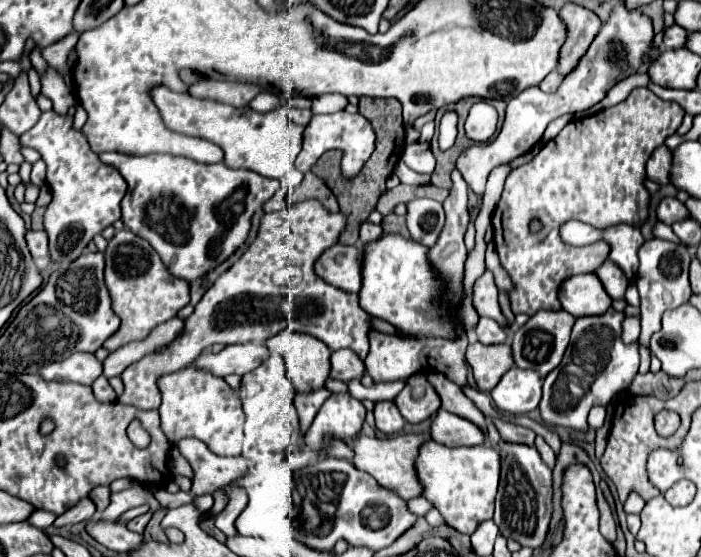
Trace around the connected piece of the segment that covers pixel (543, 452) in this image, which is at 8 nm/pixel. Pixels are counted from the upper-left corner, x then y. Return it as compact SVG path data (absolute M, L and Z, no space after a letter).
M537 437L537 439L535 439L535 447L537 447L541 459L543 459L551 469L553 469L553 465L555 465L555 453L553 453L553 449L545 443L543 437Z

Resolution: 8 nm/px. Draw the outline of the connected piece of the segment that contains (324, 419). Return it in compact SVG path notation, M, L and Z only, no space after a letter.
M331 393L331 397L319 409L313 425L305 433L309 449L317 451L325 445L323 435L329 433L335 439L351 439L361 431L365 421L365 407L349 393Z

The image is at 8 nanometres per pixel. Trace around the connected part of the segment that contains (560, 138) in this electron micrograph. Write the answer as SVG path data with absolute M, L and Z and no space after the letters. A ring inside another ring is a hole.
M637 87L629 93L629 97L609 109L603 109L595 115L573 119L565 129L551 141L543 145L543 149L525 165L511 171L505 181L503 197L499 201L501 213L501 237L497 239L497 255L501 267L509 273L515 283L515 289L509 293L513 313L527 313L535 315L541 309L557 311L561 309L557 291L563 279L579 273L593 273L609 255L609 245L605 241L597 241L585 247L571 247L563 243L559 235L559 227L565 221L583 221L597 229L607 229L619 223L635 223L639 227L647 219L649 207L649 193L643 185L645 181L645 163L655 147L663 145L665 137L673 135L683 121L685 111L673 103L663 101L653 95L645 87ZM531 221L541 221L541 229L531 233Z

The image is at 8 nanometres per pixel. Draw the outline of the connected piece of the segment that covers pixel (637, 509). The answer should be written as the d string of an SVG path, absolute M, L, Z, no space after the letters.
M629 493L629 497L627 497L627 501L623 503L623 507L625 507L625 513L641 513L641 509L643 509L643 505L645 505L645 501L637 495L637 493Z

